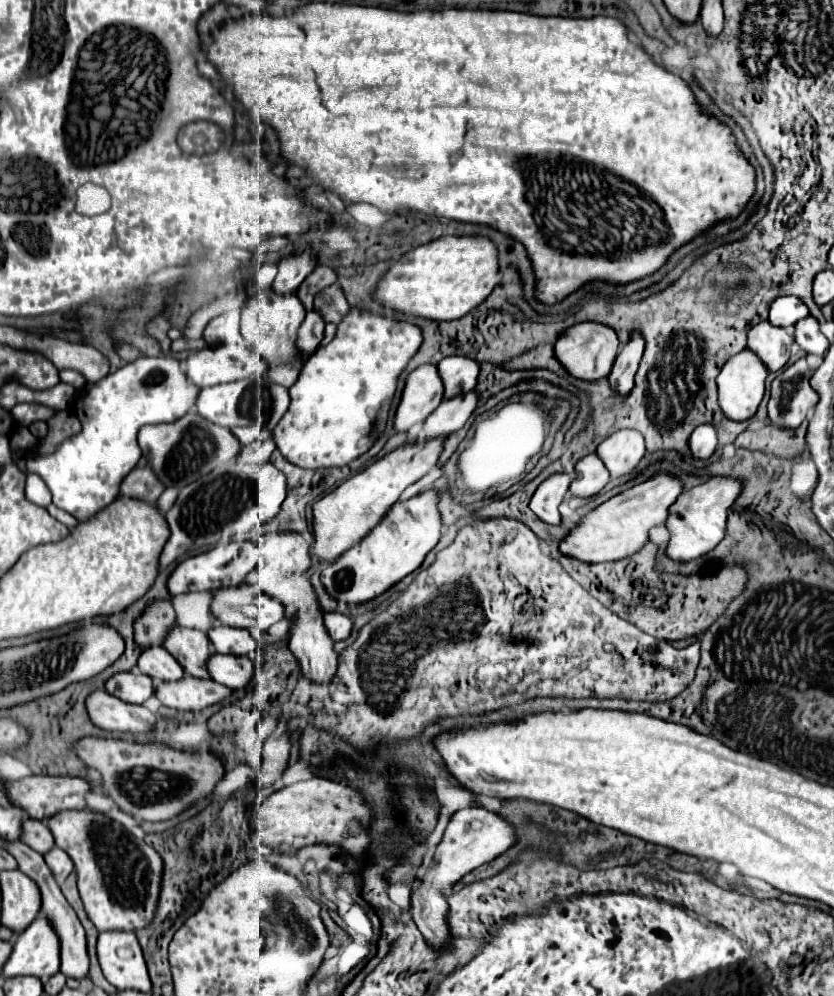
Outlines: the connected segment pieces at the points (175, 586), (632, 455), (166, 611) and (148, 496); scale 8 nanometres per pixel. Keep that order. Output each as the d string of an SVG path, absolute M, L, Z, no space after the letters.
M231 542L227 546L217 546L209 552L191 556L175 566L167 578L167 590L171 596L197 592L197 590L215 590L221 586L237 586L245 576L259 564L259 548L253 542Z
M633 428L617 430L597 446L597 454L605 462L611 476L629 474L645 456L643 434Z
M155 600L149 604L143 614L135 620L135 642L143 648L151 644L163 644L165 634L175 626L175 610L171 600Z
M139 466L139 468L131 470L131 474L121 484L123 496L147 500L147 502L155 502L163 490L165 490L165 486L159 482L159 478L151 466Z

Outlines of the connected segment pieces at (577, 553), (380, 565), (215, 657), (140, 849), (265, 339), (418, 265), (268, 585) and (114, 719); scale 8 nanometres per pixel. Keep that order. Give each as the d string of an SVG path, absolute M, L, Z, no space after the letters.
M659 472L649 480L611 496L595 510L585 514L577 522L577 526L559 542L559 550L567 558L575 558L589 564L629 558L643 548L643 544L649 538L649 530L653 526L665 524L667 508L677 500L681 492L683 492L683 484L679 478L675 478L669 472Z
M425 490L409 500L395 502L381 518L381 522L359 544L331 562L331 566L323 568L321 582L325 590L341 602L361 604L377 598L395 582L417 570L423 558L429 554L429 550L435 548L441 538L441 516L437 510L437 502L437 490Z
M211 654L207 660L207 674L211 680L227 686L227 696L235 688L243 688L253 680L255 662L247 656Z
M63 810L47 818L47 826L53 832L55 844L61 850L65 850L75 864L77 886L81 892L81 900L85 904L85 912L99 932L113 932L113 930L137 932L153 922L163 876L163 860L155 848L129 834L119 822L91 810Z
M271 286L259 288L259 292L253 298L249 298L249 302L241 310L241 334L247 346L251 346L251 350L259 350L259 354L263 354L269 366L273 366L277 362L283 362L295 356L293 342L305 314L307 314L305 306L301 304L295 292L277 294Z
M441 236L407 252L377 284L377 300L397 312L453 320L477 308L497 286L499 250L487 236Z
M291 532L265 534L263 540L259 542L263 562L257 566L257 572L259 572L259 588L267 596L279 600L285 608L287 606L295 608L289 626L289 648L299 658L303 674L313 682L325 682L337 670L337 652L333 650L333 640L323 624L323 612L319 608L317 594L309 582L309 572L313 566L309 554L311 544L313 544L311 534L291 534Z
M95 690L87 698L87 714L91 722L103 730L119 730L119 732L147 732L155 726L155 716L135 704L127 704L105 690Z

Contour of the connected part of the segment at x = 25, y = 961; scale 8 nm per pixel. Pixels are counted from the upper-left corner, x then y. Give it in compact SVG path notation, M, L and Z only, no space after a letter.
M39 914L31 926L17 936L13 952L3 966L1 978L35 974L39 978L59 972L59 936L47 916Z

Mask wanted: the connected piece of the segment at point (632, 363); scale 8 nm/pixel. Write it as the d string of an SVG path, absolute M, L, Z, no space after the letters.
M633 330L631 338L627 340L627 346L623 346L623 350L617 356L617 360L613 364L613 370L609 374L611 388L617 390L621 396L631 392L633 376L635 376L635 372L639 368L643 352L645 352L645 338L643 338L643 334L639 330Z

